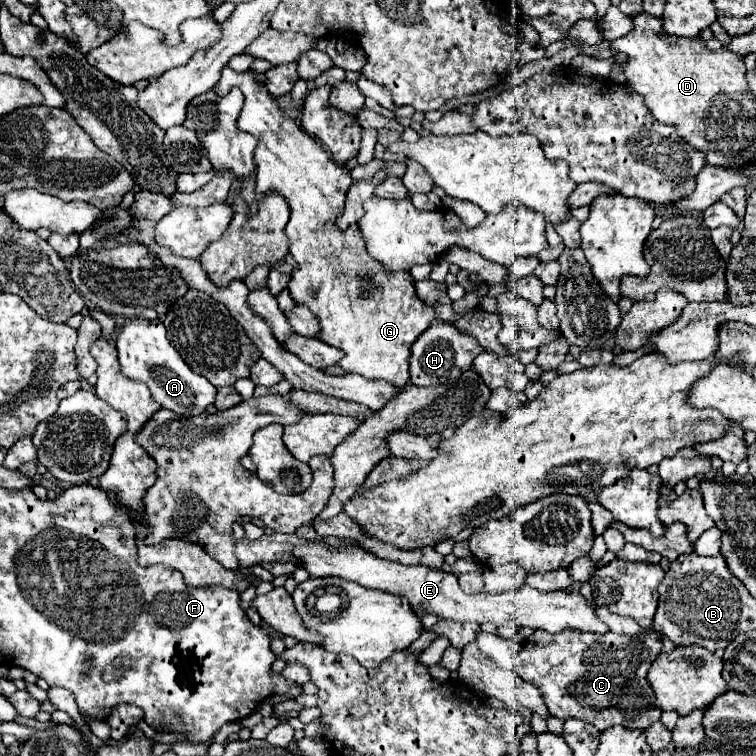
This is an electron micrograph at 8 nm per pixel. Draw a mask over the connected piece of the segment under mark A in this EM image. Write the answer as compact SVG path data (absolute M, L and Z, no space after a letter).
M129 320L121 328L117 338L117 352L121 370L125 376L133 380L141 380L147 384L153 400L157 400L163 408L177 412L179 416L197 416L203 414L217 396L217 388L205 380L203 376L195 374L179 356L179 352L167 340L167 332L161 320Z

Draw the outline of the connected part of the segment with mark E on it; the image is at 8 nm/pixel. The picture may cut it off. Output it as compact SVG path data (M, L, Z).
M317 540L307 546L295 548L295 554L301 558L303 568L311 576L339 576L343 580L357 582L365 588L383 590L389 594L405 596L411 604L411 608L417 612L417 616L423 614L437 614L445 620L457 620L457 622L475 622L485 624L493 622L495 626L509 626L509 618L515 620L521 626L541 628L551 634L559 630L579 630L579 632L609 632L609 626L601 622L595 614L593 602L583 598L577 590L553 590L553 592L541 592L531 586L523 586L519 592L503 592L503 594L465 594L459 588L459 582L453 574L447 574L443 570L431 570L425 566L403 566L399 562L389 562L383 558L377 558L375 554L359 548L359 546L329 546L323 540Z

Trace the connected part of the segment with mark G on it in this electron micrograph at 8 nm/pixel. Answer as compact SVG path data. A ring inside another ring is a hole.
M223 66L223 76L215 86L215 92L219 96L225 96L233 86L239 86L245 96L243 110L237 118L237 128L259 138L259 146L255 148L255 198L265 196L265 192L269 190L277 190L287 200L291 210L291 218L287 224L289 252L293 260L299 264L299 268L293 270L289 282L289 292L293 300L297 304L305 304L321 320L319 340L345 352L337 366L341 366L347 372L367 374L369 380L389 380L393 386L403 388L409 380L411 344L431 326L435 310L417 298L415 282L407 270L387 272L379 260L369 256L363 234L357 224L351 224L347 230L339 230L335 226L335 220L341 216L345 206L345 194L353 182L349 170L341 164L335 164L329 152L325 152L319 142L315 142L307 132L303 132L303 128L279 108L279 104L267 92L265 84L253 78L251 70L235 72L231 70L231 66Z

